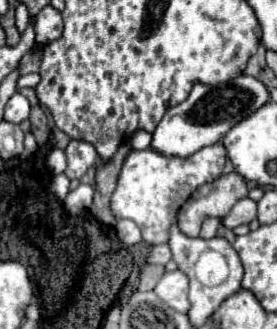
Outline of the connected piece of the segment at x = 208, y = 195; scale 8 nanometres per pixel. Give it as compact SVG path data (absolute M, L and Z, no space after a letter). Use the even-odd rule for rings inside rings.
M238 172L222 174L214 182L200 186L178 214L180 230L186 236L198 236L202 222L208 216L224 218L232 206L248 196L246 180Z

